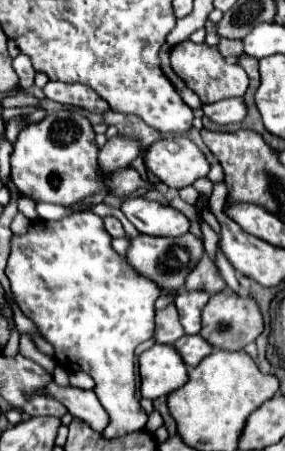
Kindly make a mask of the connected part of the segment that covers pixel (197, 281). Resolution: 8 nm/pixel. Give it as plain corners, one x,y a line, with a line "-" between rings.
203,252
203,258
195,266
195,270
187,276
185,290
209,290
209,294
217,294
217,292
221,292
225,288
227,288
227,284
221,278
217,266
207,256
207,252

